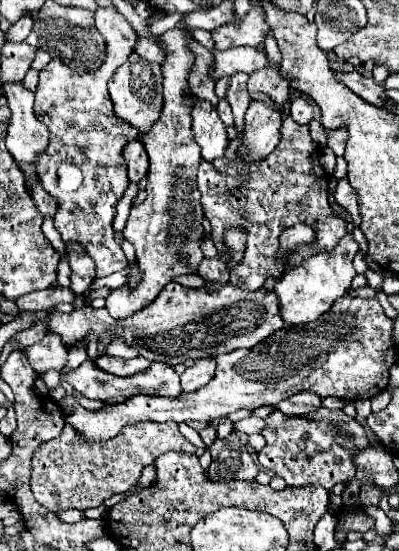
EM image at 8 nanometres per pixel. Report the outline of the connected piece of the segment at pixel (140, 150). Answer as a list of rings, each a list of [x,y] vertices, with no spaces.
[[[130,141],[124,149],[124,157],[128,161],[128,177],[132,183],[140,183],[142,177],[146,177],[148,169],[148,155],[142,145],[142,141]]]

